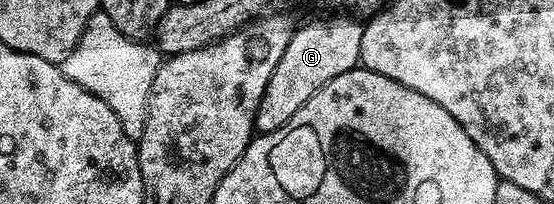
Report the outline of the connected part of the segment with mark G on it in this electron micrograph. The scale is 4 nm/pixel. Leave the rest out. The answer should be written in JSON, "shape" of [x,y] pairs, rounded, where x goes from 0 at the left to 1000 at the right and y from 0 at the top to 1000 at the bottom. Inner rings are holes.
{"shape":[[[617,78],[625,83],[610,83],[605,103],[560,103],[532,137],[520,230],[513,230],[513,270],[505,270],[505,309],[498,309],[498,348],[491,348],[491,387],[484,387],[484,426],[477,426],[466,529],[458,539],[458,627],[466,652],[489,652],[513,623],[578,426],[599,407],[606,368],[648,333],[657,123],[637,103],[646,98],[637,78]]]}

